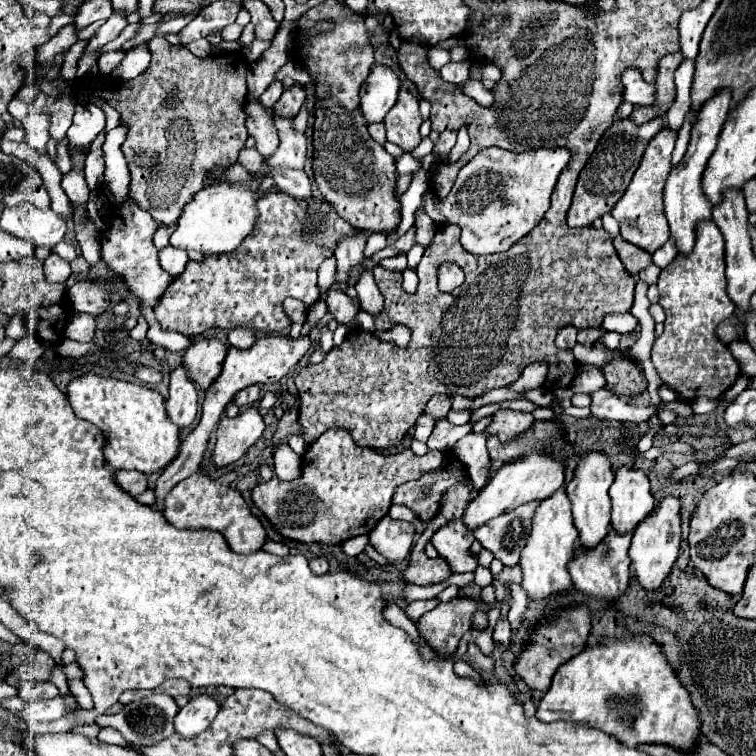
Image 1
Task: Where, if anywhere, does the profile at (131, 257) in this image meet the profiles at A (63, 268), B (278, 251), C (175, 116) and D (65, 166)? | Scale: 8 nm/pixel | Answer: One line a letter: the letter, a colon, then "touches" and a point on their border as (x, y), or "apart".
A: apart
B: touches (163, 292)
C: touches (143, 209)
D: apart

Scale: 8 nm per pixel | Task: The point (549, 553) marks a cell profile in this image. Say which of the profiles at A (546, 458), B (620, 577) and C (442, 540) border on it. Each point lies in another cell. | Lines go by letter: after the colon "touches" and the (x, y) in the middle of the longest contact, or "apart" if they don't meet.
A: touches (551, 494)
B: touches (567, 565)
C: apart

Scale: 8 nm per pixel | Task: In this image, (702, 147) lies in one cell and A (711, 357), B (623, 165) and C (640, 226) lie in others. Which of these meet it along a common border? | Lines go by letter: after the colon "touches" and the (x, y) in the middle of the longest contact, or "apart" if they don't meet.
A: touches (695, 236)
B: apart
C: touches (663, 204)

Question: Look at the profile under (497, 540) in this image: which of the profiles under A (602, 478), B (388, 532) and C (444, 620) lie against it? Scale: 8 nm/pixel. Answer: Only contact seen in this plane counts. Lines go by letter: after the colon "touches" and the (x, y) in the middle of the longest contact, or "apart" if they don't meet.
A: apart
B: apart
C: apart

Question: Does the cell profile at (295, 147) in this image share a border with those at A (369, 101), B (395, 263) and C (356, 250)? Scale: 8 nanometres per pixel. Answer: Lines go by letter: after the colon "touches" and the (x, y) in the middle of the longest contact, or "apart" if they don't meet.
A: apart
B: apart
C: apart

